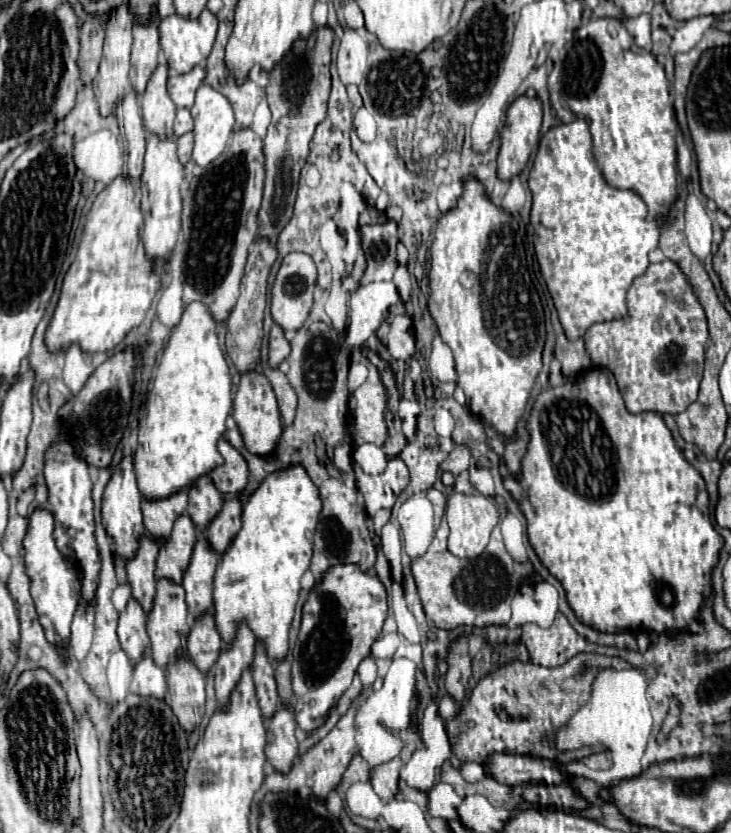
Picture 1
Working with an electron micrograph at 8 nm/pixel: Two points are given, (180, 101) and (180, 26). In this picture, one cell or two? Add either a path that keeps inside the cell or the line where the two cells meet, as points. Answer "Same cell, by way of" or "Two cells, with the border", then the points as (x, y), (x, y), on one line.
Two cells, with the border (171, 71), (174, 71), (176, 74), (189, 73), (189, 71), (191, 71), (191, 69), (194, 69), (197, 65), (205, 65)

